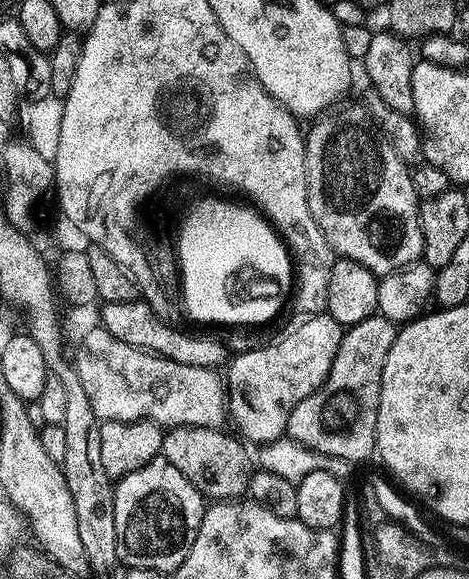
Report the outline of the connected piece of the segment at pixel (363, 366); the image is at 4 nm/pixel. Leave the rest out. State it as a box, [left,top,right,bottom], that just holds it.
[286,312,399,464]

